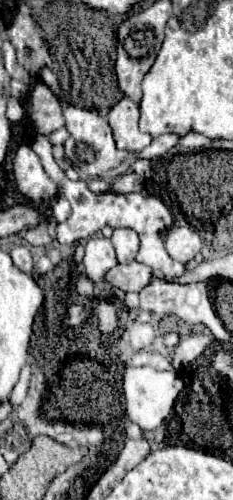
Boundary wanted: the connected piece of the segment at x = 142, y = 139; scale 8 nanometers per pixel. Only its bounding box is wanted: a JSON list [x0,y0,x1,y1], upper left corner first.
[108,96,152,152]

